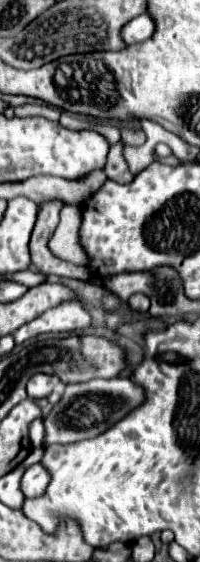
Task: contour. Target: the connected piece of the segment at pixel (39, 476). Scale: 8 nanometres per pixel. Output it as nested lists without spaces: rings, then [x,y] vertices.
[[[36,463],[28,467],[22,477],[22,493],[26,497],[40,497],[46,491],[48,483],[50,483],[50,473],[42,469],[42,463]]]

